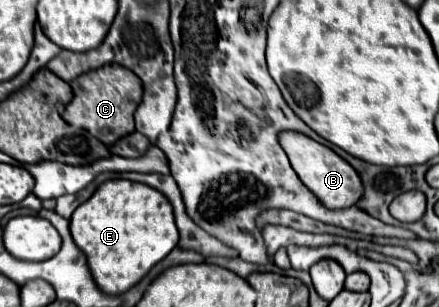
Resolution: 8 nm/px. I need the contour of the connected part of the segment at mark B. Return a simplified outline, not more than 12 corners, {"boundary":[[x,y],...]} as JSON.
{"boundary":[[299,131],[279,143],[295,173],[327,209],[363,195],[357,171]]}

